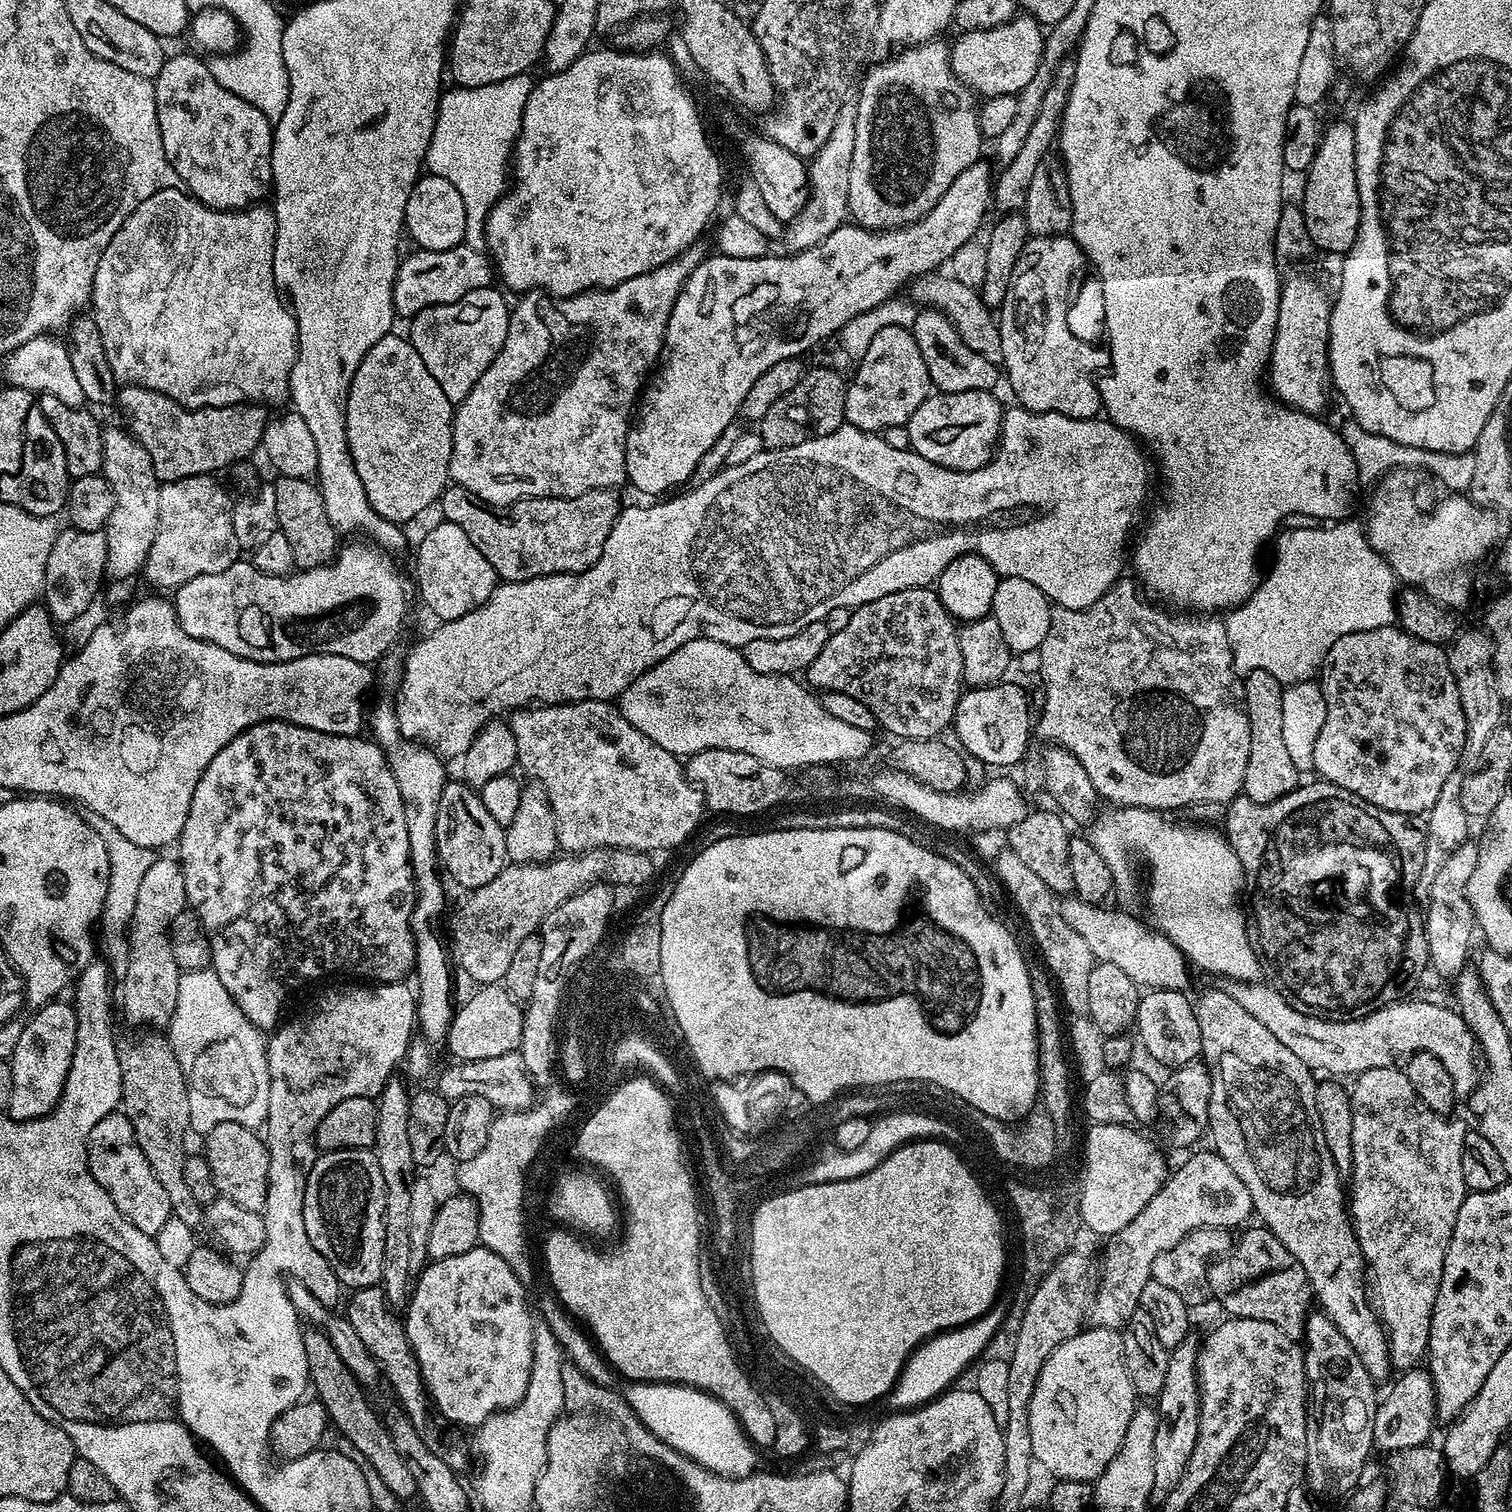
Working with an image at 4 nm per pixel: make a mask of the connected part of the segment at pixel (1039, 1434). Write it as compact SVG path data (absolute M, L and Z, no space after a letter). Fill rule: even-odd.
M1089 1327L1087 1330L1081 1330L1076 1336L1062 1342L1057 1349L1049 1356L1049 1360L1042 1366L1037 1385L1034 1386L1033 1397L1030 1398L1029 1420L1030 1437L1033 1446L1032 1459L1037 1465L1040 1464L1048 1472L1053 1472L1056 1480L1083 1480L1085 1482L1095 1482L1097 1478L1106 1470L1106 1466L1116 1457L1116 1451L1122 1446L1126 1438L1126 1426L1130 1426L1130 1418L1138 1406L1138 1397L1136 1391L1132 1389L1132 1383L1128 1377L1128 1371L1124 1365L1124 1338L1119 1331L1111 1328Z

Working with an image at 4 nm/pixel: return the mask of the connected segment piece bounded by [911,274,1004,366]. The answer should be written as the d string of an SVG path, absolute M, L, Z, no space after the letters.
M948 274L940 275L917 276L911 285L911 288L913 287L911 299L924 308L937 308L939 312L943 312L950 318L958 334L962 334L962 342L966 342L966 346L970 346L974 354L982 354L982 358L986 358L986 362L991 364L1003 365L1000 326L985 297L979 296L981 293L977 289L966 286L966 282L958 282Z

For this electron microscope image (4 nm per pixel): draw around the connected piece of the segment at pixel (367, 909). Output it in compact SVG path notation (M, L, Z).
M263 720L252 724L234 737L206 766L190 810L180 831L179 859L184 870L186 904L196 912L208 935L211 948L211 971L218 974L222 986L232 995L236 1004L255 1028L272 1030L281 1023L280 1015L295 988L307 980L320 980L323 976L361 976L361 981L377 984L398 984L416 967L416 943L412 939L412 911L416 905L416 878L412 875L410 834L406 826L406 810L402 790L394 782L384 749L363 735L339 736L313 728L289 724L286 720Z

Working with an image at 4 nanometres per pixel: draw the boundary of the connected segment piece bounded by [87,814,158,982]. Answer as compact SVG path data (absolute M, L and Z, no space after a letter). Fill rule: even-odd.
M89 815L87 822L98 834L98 838L102 838L102 842L106 846L106 854L110 858L110 878L106 886L106 902L103 910L100 911L98 921L98 952L104 963L107 964L113 981L120 982L123 981L124 969L128 966L128 927L134 918L134 905L138 903L138 889L140 889L143 876L146 875L146 870L150 870L150 866L154 866L158 856L153 849L138 846L138 842L130 842L130 838L126 838L126 834L122 834L122 830L115 828L109 820L100 815Z

